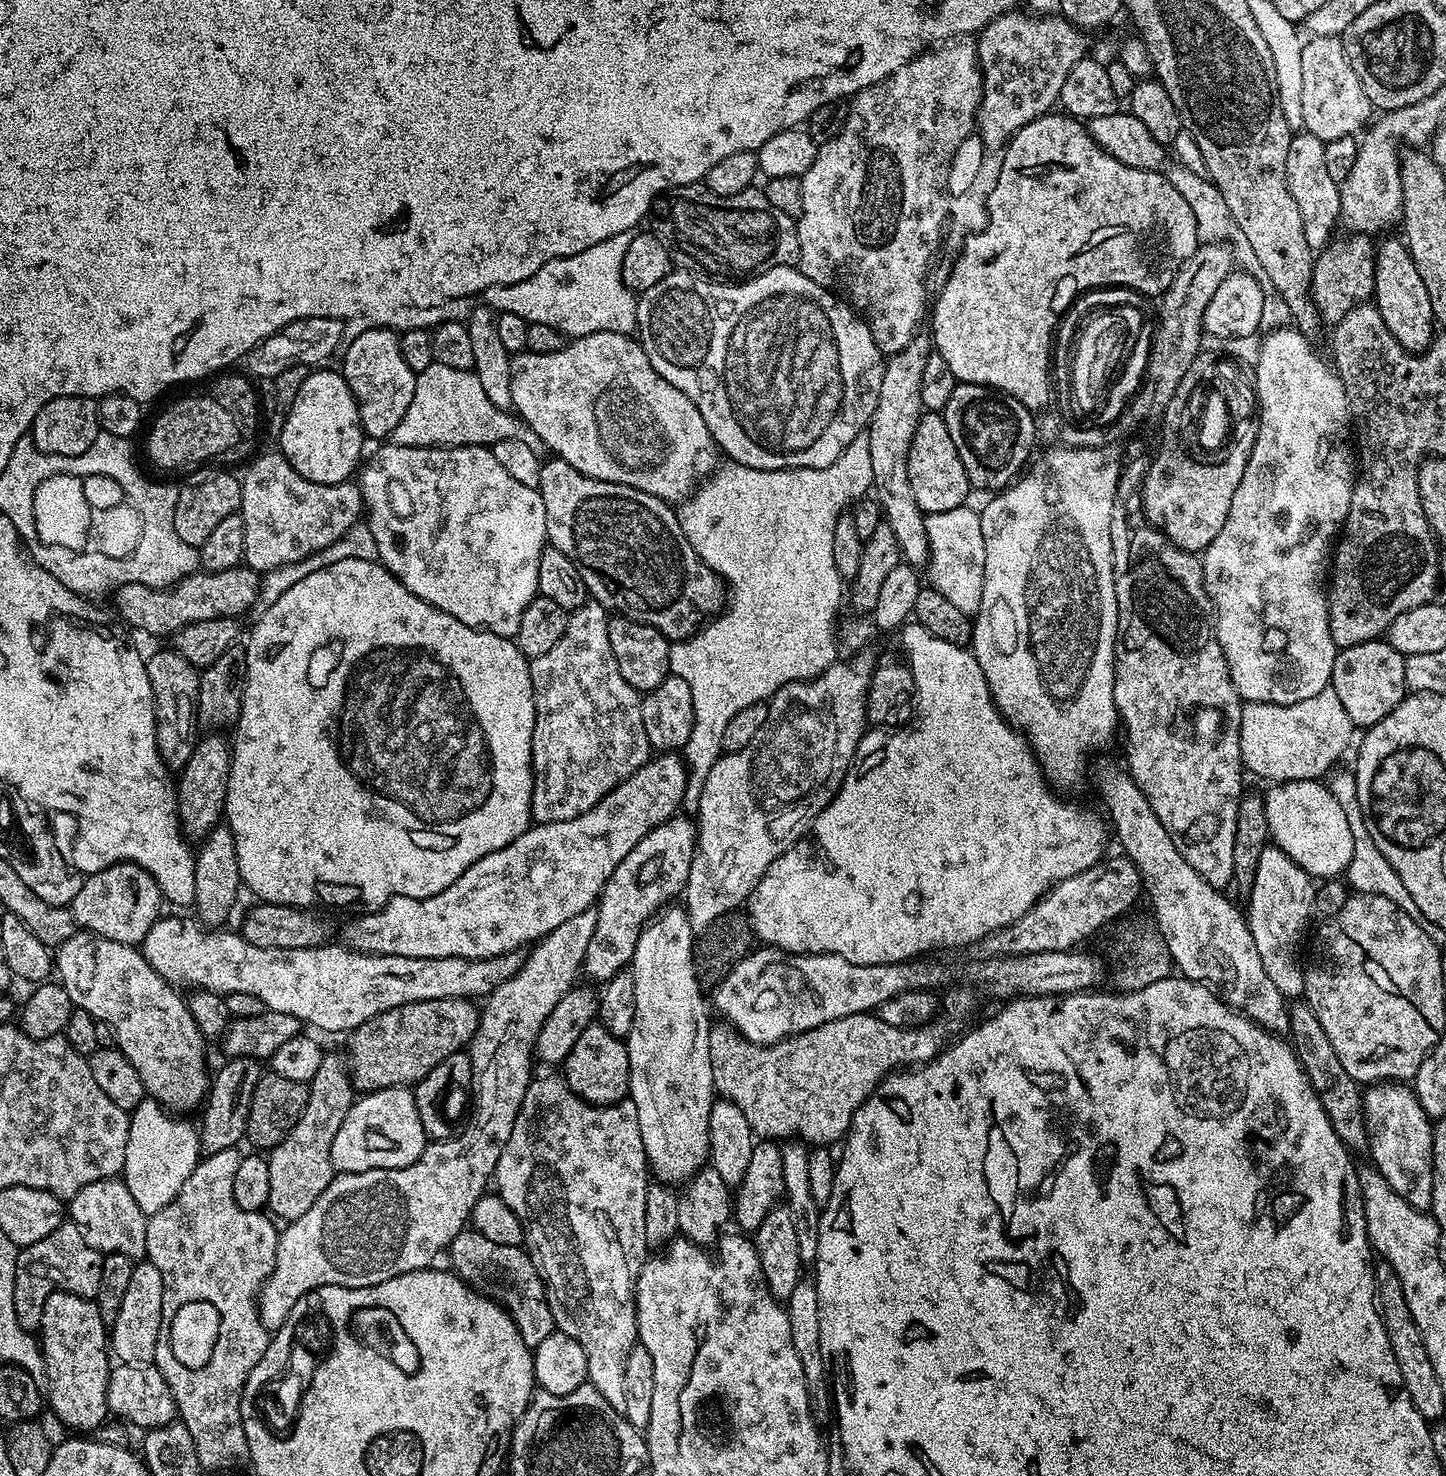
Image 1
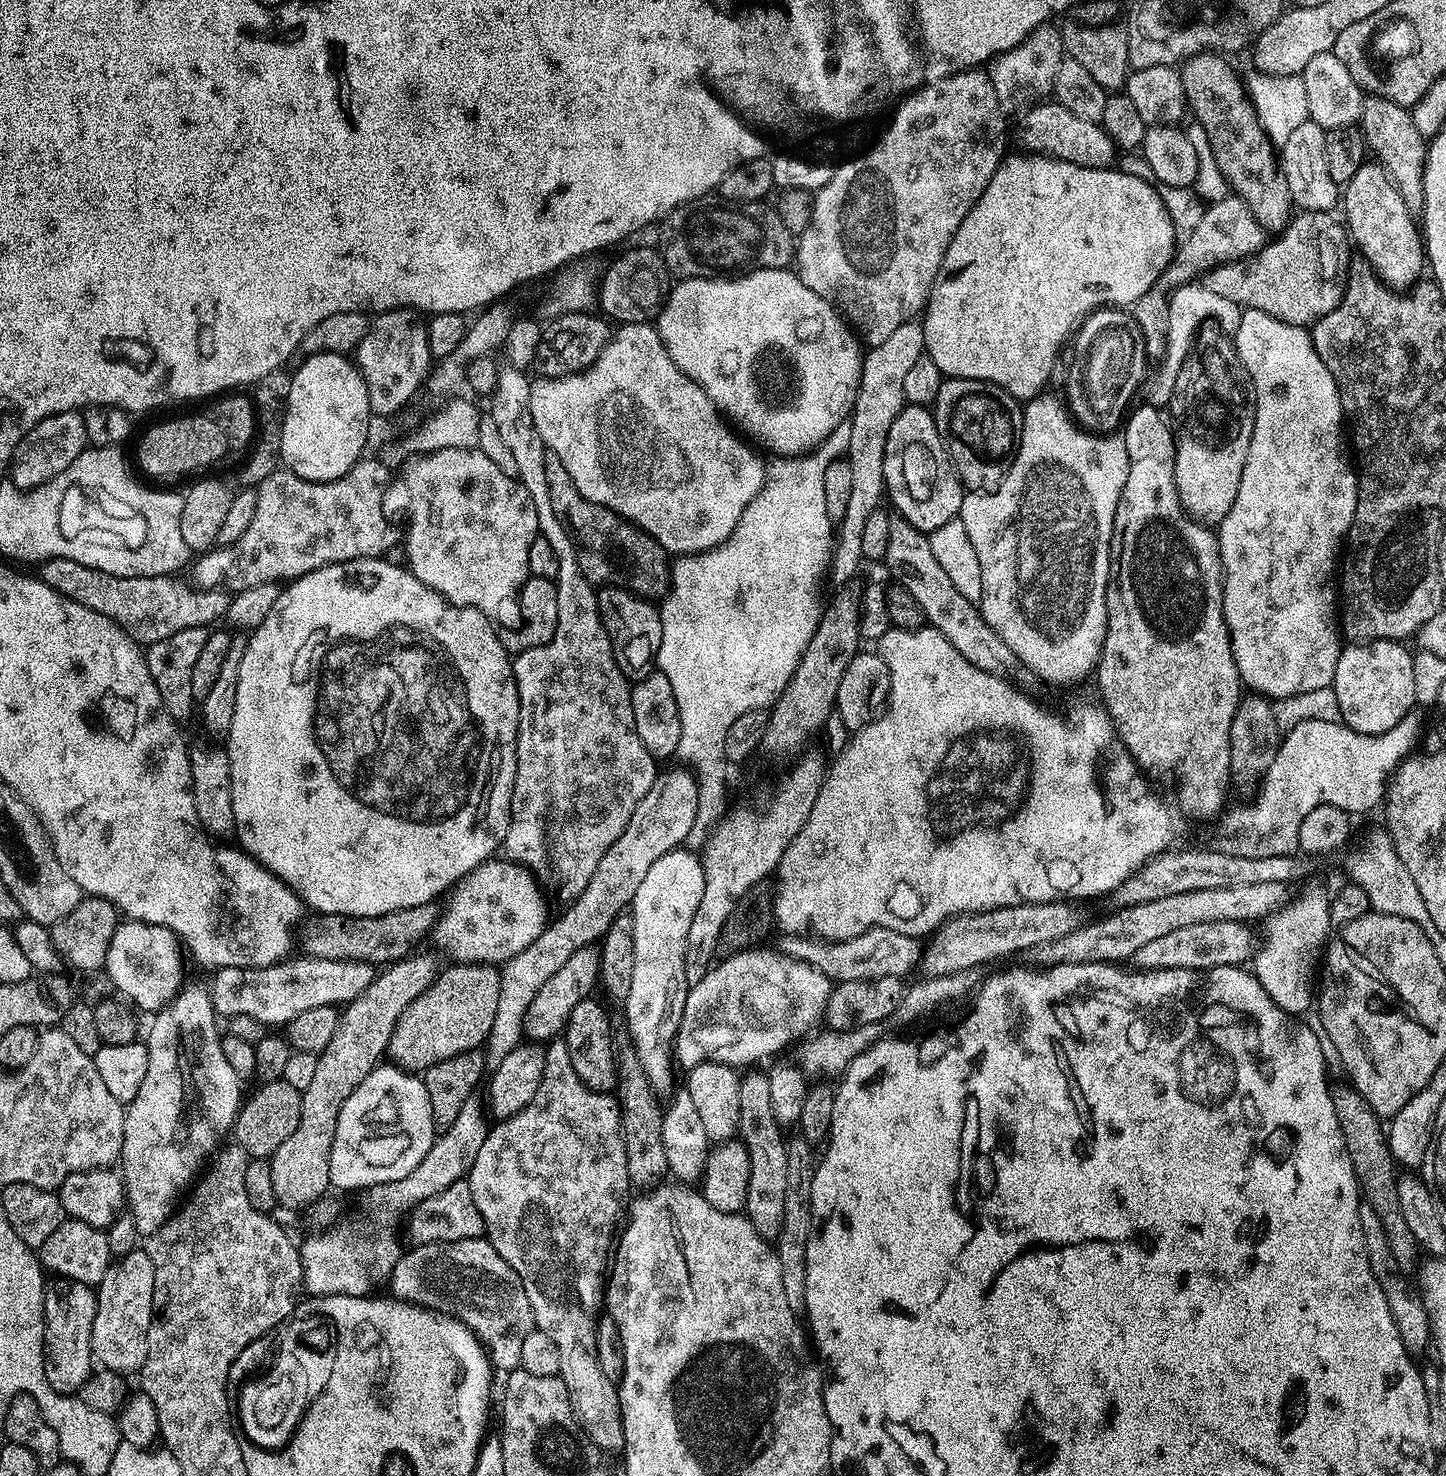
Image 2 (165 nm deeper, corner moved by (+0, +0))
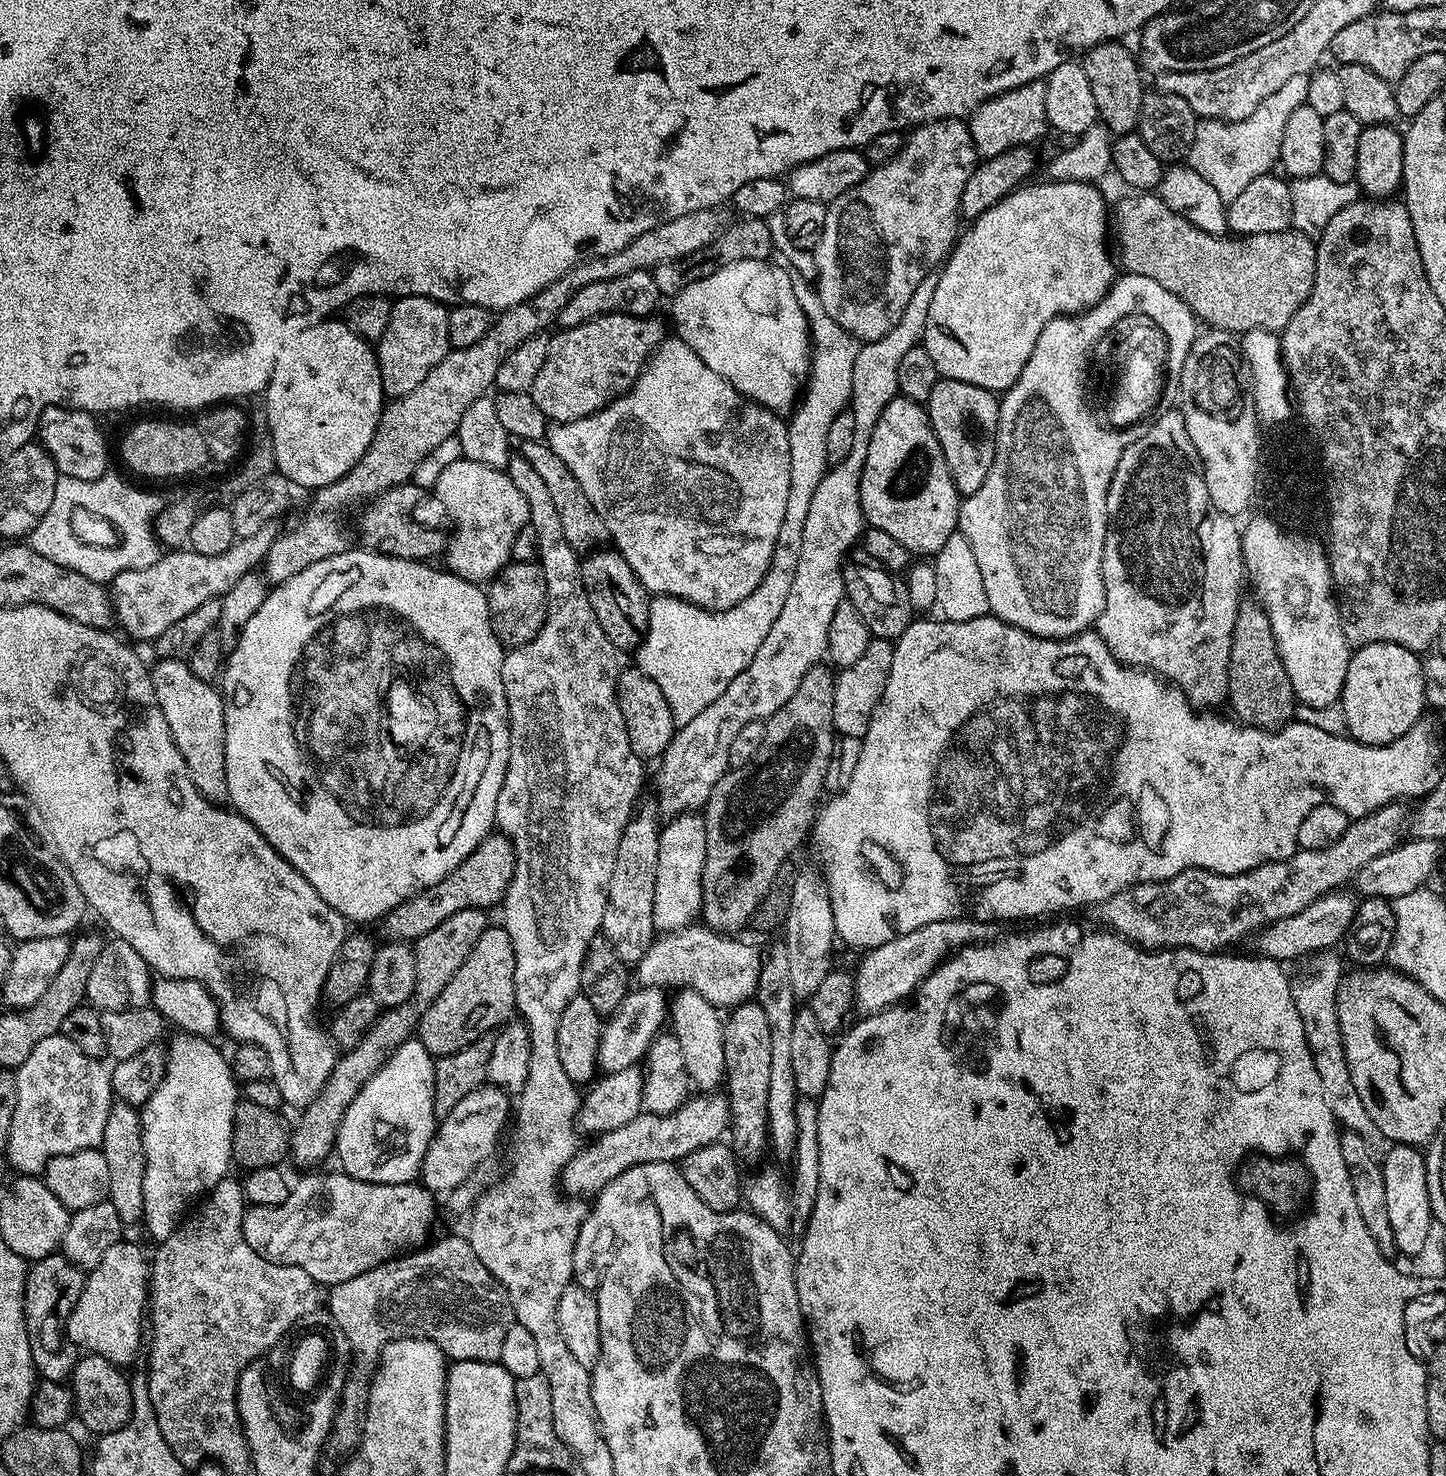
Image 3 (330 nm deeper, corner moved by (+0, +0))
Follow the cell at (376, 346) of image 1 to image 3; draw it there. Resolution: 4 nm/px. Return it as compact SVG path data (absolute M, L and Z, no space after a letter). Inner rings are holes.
M401 296L392 305L390 314L390 326L386 326L386 334L375 341L374 351L376 361L380 367L380 377L384 387L384 395L388 398L405 396L414 390L414 386L422 383L422 378L442 362L442 358L450 351L448 342L448 308L436 300L431 300L425 296Z

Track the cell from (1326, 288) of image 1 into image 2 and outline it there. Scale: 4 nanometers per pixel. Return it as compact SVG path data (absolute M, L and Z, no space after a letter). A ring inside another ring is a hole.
M1292 222L1275 238L1269 239L1259 252L1247 257L1246 263L1233 262L1220 265L1207 277L1206 284L1214 290L1214 294L1222 294L1222 298L1231 298L1241 309L1262 310L1270 314L1270 318L1278 318L1299 328L1308 328L1326 314L1330 314L1330 310L1334 310L1334 306L1338 306L1344 300L1344 285L1348 283L1348 266L1353 259L1354 248L1343 223L1324 224L1321 228L1300 236L1299 226L1296 222Z

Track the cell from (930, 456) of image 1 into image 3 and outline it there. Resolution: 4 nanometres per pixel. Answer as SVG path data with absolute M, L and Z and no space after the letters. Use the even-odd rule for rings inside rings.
M897 395L882 410L882 418L878 418L878 426L874 426L874 434L870 434L870 442L866 450L866 462L862 466L860 479L860 505L864 511L864 519L871 527L886 530L886 534L898 538L902 546L910 554L921 552L921 557L931 557L942 550L943 543L957 531L960 519L962 497L956 491L950 470L946 466L946 458L942 454L942 446L932 429L927 407Z

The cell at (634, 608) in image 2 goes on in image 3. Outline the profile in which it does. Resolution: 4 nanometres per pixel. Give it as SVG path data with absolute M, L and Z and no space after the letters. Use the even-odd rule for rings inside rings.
M604 546L599 550L589 551L581 559L580 573L584 589L590 598L590 606L598 618L598 626L606 630L606 638L610 638L612 645L621 653L635 653L644 641L648 629L652 601L638 574L630 570L630 562L626 562L626 558L622 558L620 552Z

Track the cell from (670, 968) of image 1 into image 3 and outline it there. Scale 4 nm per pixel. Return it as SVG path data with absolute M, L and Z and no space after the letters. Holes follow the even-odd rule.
M681 814L671 817L667 823L660 829L658 874L654 882L654 926L660 934L687 928L701 915L702 866L706 862L703 815Z

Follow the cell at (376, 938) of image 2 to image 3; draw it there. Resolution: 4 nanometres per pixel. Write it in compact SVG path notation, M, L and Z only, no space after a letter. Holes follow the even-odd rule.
M499 830L493 831L451 874L442 878L442 882L394 906L394 910L390 910L382 920L384 932L388 935L385 937L392 942L415 942L430 934L434 926L442 926L442 922L446 922L446 918L453 914L458 914L458 910L492 910L508 893L508 887L514 878L515 865L516 851L510 838Z

